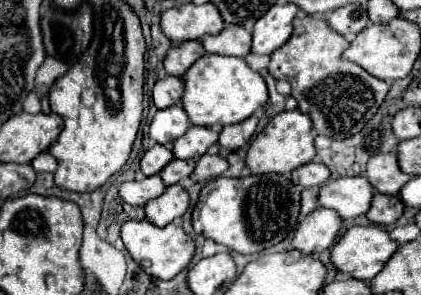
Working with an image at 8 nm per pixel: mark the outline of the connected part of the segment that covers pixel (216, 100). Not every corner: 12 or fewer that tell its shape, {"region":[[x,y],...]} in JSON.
{"region":[[201,56],[183,74],[195,126],[237,124],[267,102],[243,58]]}

